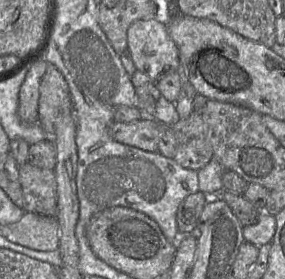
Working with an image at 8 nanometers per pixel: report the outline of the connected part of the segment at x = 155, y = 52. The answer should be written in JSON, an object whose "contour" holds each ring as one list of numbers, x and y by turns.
{"contour":[[157,17,133,22,127,31,127,52,137,70,154,81,162,75,176,72,180,66,179,50,170,37,166,25]]}

